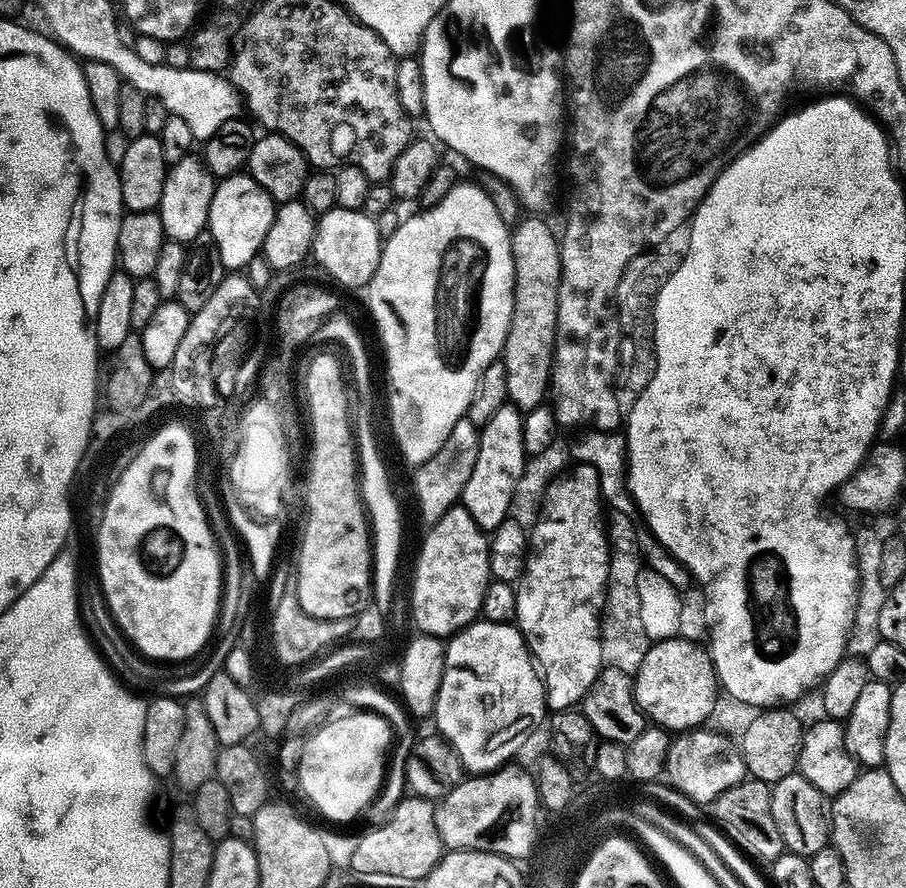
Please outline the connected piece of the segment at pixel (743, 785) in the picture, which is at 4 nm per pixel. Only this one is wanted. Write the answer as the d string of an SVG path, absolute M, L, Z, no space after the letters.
M745 778L738 782L738 786L730 786L730 790L726 790L710 805L710 816L716 827L727 835L730 842L736 844L749 860L761 865L764 863L764 866L771 866L786 850L782 834L778 834L778 826L774 822L774 810L770 810L771 801L772 785Z

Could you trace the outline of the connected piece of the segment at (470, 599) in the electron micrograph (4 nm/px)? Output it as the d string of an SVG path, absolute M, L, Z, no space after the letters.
M462 506L446 510L427 531L418 546L422 558L420 576L414 581L416 620L420 620L423 635L451 638L480 616L482 594L486 594L486 586L492 580L489 537Z

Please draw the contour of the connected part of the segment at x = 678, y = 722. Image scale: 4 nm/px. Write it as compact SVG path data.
M683 638L657 640L634 674L636 704L653 725L665 730L696 730L709 719L718 699L716 668L703 643Z

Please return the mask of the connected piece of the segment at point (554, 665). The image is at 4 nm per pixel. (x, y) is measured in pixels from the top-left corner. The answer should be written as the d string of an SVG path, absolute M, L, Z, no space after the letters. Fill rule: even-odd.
M573 463L553 478L545 492L540 516L530 529L528 560L518 581L518 610L515 623L528 643L544 682L547 707L559 714L575 709L598 678L604 664L600 645L600 613L604 607L604 587L608 581L608 533L606 508L600 495L598 470L589 464Z

